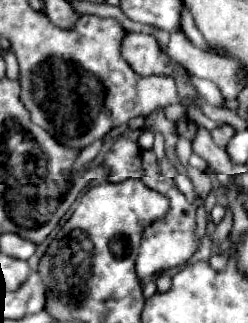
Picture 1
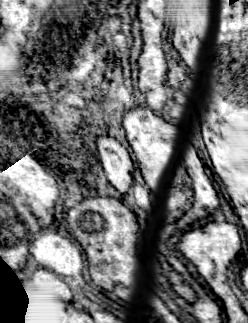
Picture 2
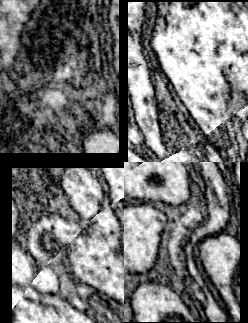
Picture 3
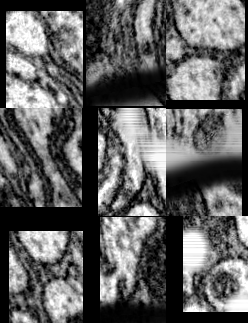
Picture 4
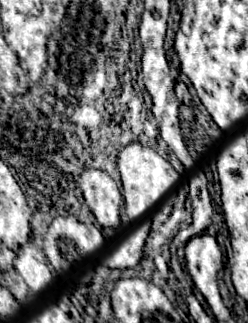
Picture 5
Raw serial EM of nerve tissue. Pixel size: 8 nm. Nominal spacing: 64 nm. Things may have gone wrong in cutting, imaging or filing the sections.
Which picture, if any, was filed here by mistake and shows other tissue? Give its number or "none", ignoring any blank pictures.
1

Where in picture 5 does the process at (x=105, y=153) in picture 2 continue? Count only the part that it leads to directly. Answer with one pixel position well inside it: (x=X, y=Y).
(x=100, y=190)

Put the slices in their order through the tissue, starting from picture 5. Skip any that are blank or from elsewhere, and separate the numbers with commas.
5, 3, 2, 4

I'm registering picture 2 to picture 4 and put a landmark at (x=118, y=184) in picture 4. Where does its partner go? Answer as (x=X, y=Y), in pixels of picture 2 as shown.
(x=185, y=196)

